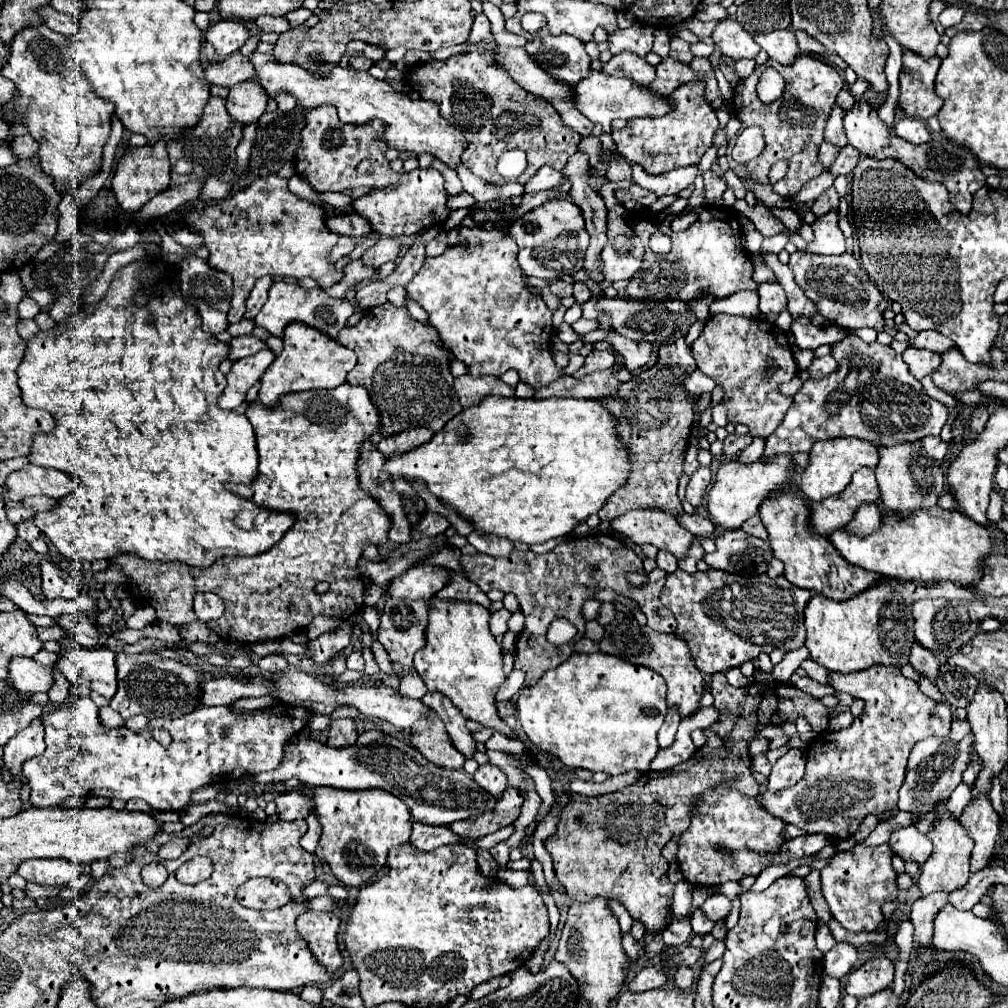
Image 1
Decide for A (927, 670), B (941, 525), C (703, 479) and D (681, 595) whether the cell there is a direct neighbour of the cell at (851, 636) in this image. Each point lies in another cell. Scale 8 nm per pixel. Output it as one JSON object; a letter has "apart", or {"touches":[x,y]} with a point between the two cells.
{"A":{"touches":[910,652]},"B":{"touches":[930,583]},"C":"apart","D":{"touches":[803,620]}}

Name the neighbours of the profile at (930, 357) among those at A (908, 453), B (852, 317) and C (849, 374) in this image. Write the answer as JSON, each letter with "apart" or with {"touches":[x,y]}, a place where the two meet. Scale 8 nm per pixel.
{"A":"apart","B":"apart","C":{"touches":[909,368]}}

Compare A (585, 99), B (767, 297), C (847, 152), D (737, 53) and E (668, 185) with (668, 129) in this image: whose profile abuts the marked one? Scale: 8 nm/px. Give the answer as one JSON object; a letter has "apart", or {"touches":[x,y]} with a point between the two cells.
{"A":{"touches":[659,116]},"B":"apart","C":"apart","D":"apart","E":{"touches":[662,173]}}

